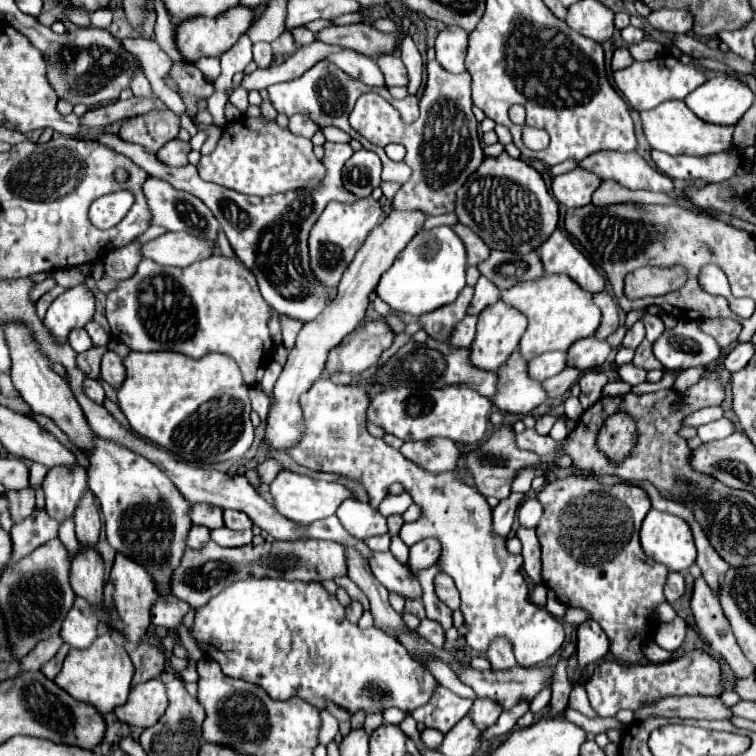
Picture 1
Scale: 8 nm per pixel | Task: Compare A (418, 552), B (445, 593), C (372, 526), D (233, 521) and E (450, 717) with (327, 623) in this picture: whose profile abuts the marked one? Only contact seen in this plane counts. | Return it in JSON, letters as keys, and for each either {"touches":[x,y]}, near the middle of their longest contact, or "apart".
{"A":"apart","B":"apart","C":"apart","D":"apart","E":{"touches":[427,702]}}

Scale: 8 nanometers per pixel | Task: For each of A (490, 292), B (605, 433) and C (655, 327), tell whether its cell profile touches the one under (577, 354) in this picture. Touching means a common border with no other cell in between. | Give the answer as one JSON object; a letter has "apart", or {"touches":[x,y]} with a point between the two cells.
{"A":"apart","B":"apart","C":"apart"}

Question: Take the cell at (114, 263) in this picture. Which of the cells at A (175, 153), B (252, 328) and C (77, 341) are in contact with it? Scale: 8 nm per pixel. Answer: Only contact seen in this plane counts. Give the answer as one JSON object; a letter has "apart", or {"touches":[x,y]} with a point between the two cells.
{"A":"apart","B":{"touches":[125,278]},"C":"apart"}

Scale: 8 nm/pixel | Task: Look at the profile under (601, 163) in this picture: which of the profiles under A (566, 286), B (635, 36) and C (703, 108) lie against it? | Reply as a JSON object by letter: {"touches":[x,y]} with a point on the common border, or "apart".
{"A":"apart","B":"apart","C":"apart"}

